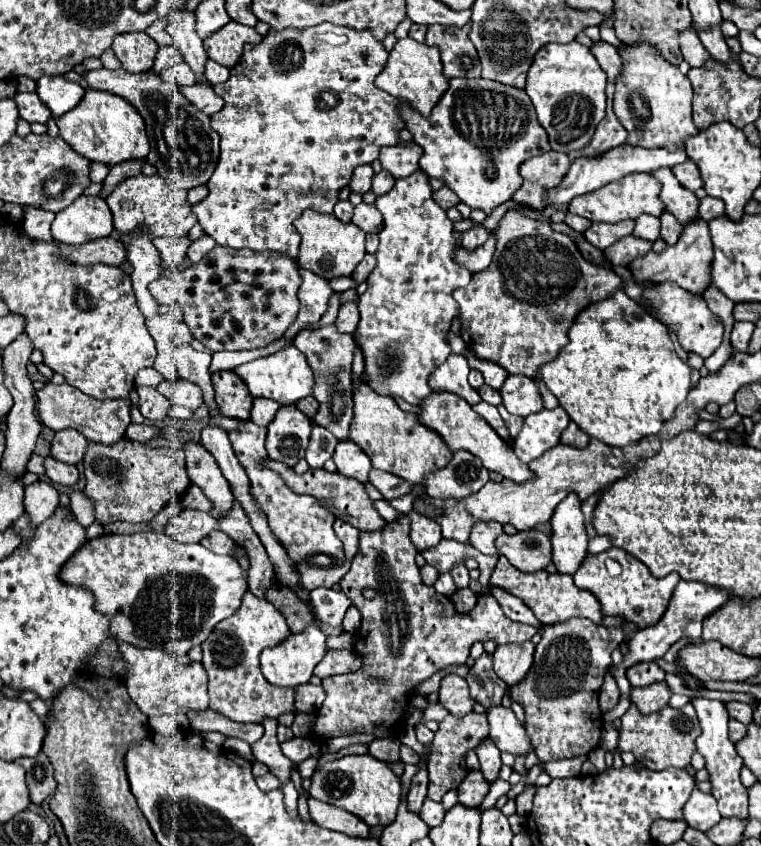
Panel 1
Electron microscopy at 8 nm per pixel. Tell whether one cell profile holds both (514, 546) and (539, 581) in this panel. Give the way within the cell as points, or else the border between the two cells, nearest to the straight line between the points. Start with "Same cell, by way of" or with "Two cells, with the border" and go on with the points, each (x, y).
Two cells, with the border (499, 555), (505, 556), (516, 568), (518, 568), (518, 570), (521, 570), (522, 572), (534, 573), (539, 572), (540, 570), (545, 570)

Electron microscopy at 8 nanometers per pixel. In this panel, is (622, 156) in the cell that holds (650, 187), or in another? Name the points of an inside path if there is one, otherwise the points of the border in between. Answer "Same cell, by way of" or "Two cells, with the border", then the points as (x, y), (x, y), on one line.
Two cells, with the border (570, 203), (576, 196), (587, 194), (612, 182), (619, 182), (628, 174), (651, 173)

